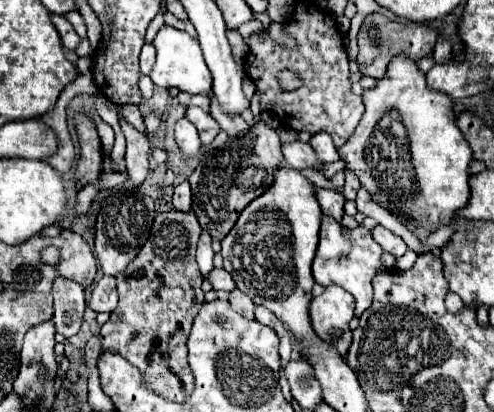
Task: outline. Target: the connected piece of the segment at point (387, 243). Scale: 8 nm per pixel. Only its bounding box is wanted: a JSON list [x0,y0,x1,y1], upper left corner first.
[372,226,408,258]

